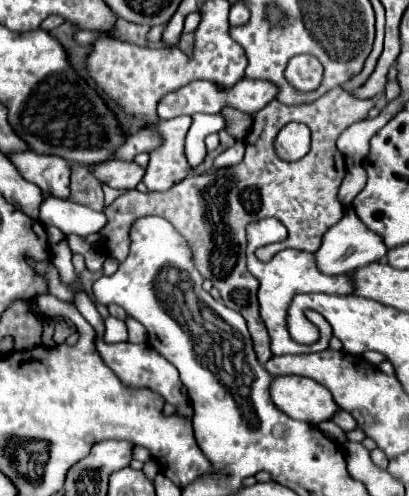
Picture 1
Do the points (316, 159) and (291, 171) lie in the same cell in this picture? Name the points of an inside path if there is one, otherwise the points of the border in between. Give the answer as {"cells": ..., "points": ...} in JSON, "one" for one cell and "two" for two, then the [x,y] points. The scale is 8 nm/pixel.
{"cells":"one","points":[[304,170]]}

